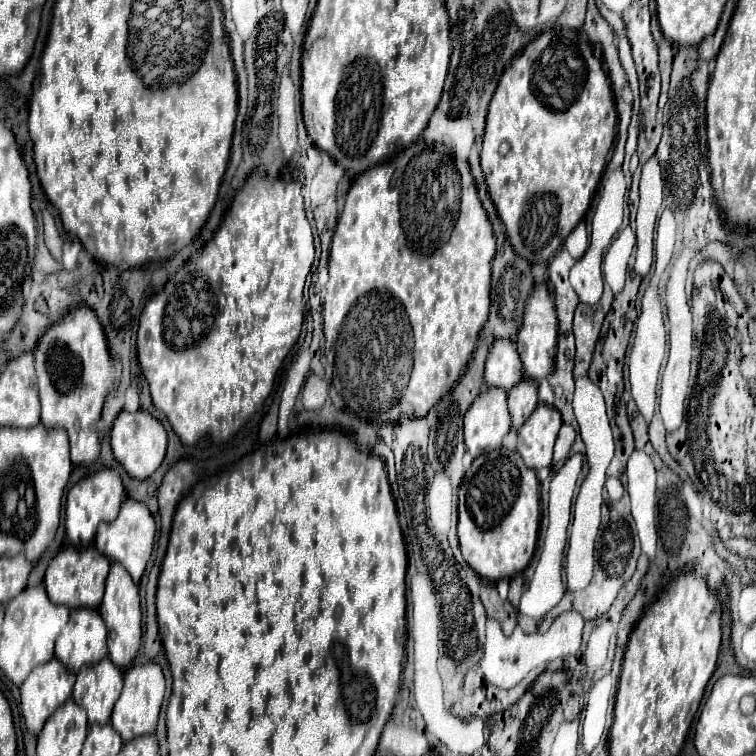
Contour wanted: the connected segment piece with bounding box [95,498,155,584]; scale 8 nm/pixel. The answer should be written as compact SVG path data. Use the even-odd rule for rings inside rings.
M125 498L117 520L113 520L113 524L101 524L97 538L95 538L95 548L103 556L107 556L111 562L123 564L127 568L127 572L131 574L133 582L139 584L141 576L147 568L147 562L151 558L153 542L155 542L155 520L149 514L147 506L141 504L141 502L135 502L131 498Z

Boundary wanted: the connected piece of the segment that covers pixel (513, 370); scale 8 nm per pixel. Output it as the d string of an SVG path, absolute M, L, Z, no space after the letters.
M495 340L485 362L485 384L509 392L523 378L521 360L511 340Z

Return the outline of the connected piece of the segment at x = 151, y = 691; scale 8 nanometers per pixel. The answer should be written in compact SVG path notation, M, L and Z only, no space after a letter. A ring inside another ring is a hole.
M137 664L137 666L129 668L129 672L125 672L123 680L125 680L123 692L113 708L111 726L121 736L123 742L129 742L137 736L155 732L161 702L165 696L165 676L163 676L163 670L159 664Z

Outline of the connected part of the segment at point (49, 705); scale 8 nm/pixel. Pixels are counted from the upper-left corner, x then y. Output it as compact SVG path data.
M55 658L29 674L21 686L21 712L29 734L39 736L49 716L71 698L73 684L73 674Z

